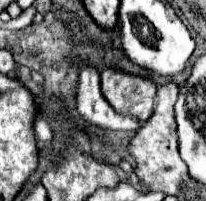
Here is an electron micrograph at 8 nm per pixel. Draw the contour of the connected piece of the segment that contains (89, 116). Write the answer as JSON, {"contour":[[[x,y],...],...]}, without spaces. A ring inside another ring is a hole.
{"contour":[[[81,68],[77,112],[87,124],[97,126],[101,130],[137,130],[141,126],[137,118],[121,116],[109,106],[99,86],[99,72],[93,68]]]}

